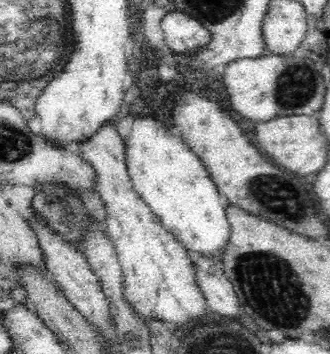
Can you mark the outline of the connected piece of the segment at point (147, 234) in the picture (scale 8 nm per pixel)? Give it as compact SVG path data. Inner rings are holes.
M110 123L102 126L96 132L96 136L92 136L88 142L82 142L79 147L78 156L88 162L99 177L98 187L95 191L102 196L104 203L106 203L106 209L108 209L105 234L113 244L121 266L122 295L126 299L126 305L137 314L144 324L152 322L152 320L153 322L159 320L175 331L176 337L178 337L179 333L186 332L188 327L200 323L200 320L208 318L208 314L210 314L202 287L198 285L198 279L196 279L195 256L174 235L162 227L151 208L134 190L133 182L128 174L126 142Z

